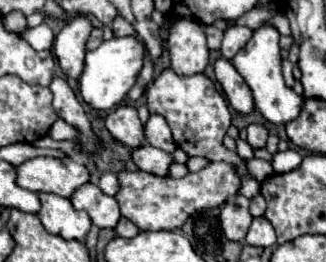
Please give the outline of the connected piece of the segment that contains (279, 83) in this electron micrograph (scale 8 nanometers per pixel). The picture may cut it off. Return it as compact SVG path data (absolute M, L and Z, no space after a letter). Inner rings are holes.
M262 25L260 29L254 31L252 39L244 45L244 49L240 49L230 63L236 67L236 71L244 77L244 81L248 83L248 87L254 93L254 101L256 101L256 109L274 125L286 125L288 121L296 119L300 115L304 97L294 93L290 87L286 87L284 77L282 77L282 59L280 59L280 45L278 45L280 33L274 27Z

